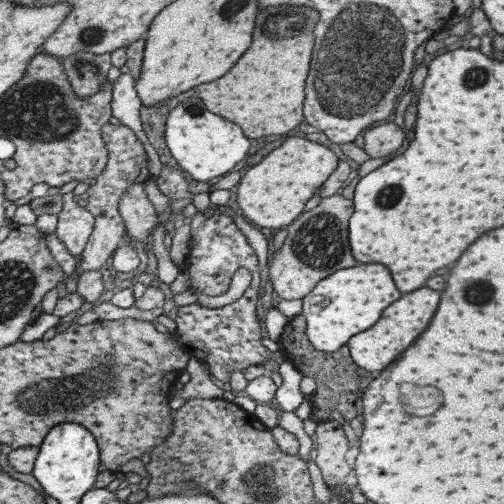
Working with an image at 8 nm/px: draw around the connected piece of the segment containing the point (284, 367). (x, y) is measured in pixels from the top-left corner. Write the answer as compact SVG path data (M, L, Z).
M285 360L278 367L282 384L275 392L276 402L284 412L294 412L303 403L304 397L300 391L300 381L303 375L292 366L293 364Z

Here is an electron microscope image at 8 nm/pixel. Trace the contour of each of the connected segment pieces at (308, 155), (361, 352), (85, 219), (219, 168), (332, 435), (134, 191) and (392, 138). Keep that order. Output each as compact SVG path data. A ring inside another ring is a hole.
M288 138L244 174L236 190L238 206L247 219L262 228L286 228L302 214L306 202L336 170L338 162L335 147L324 147L306 138Z
M430 288L414 290L410 294L404 294L400 300L392 302L382 312L382 318L370 330L356 334L354 338L350 338L350 342L347 342L346 345L353 361L368 372L384 370L386 364L392 364L426 330L426 326L430 324L434 312L438 308L438 302L440 302L440 292L430 290Z
M72 192L63 196L64 204L57 214L57 229L54 233L72 256L80 256L90 240L95 218L86 207L76 203L77 198Z
M183 95L176 103L165 122L165 139L181 170L190 174L191 180L197 182L208 182L216 176L224 177L230 173L235 164L246 156L250 140L242 134L238 126L232 128L232 122L208 112L202 106L200 98L184 98Z
M341 421L318 422L314 436L315 463L321 470L324 482L332 488L344 484L352 468L347 461L349 442Z
M134 183L120 197L118 210L130 240L144 244L158 222L158 214L149 201L142 183Z
M392 122L385 123L366 130L363 151L369 154L370 158L382 158L398 150L402 142L404 142L404 132Z

